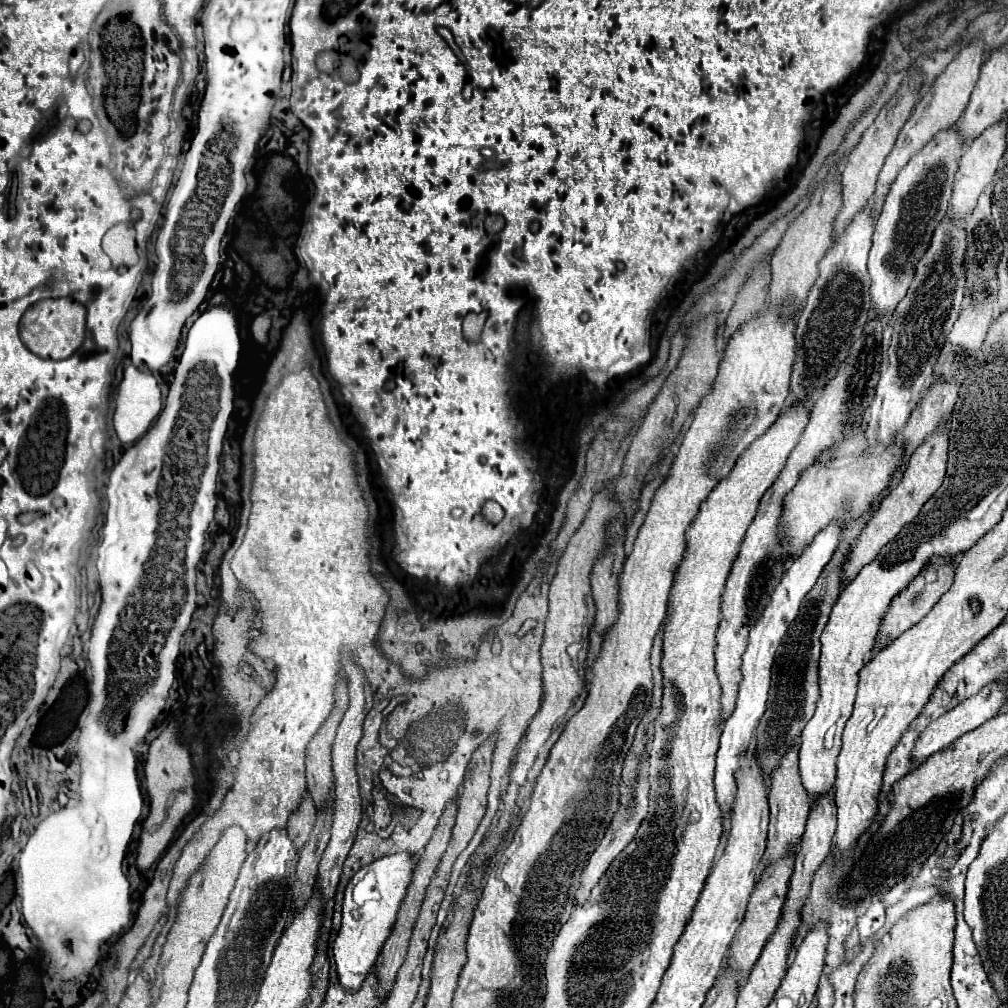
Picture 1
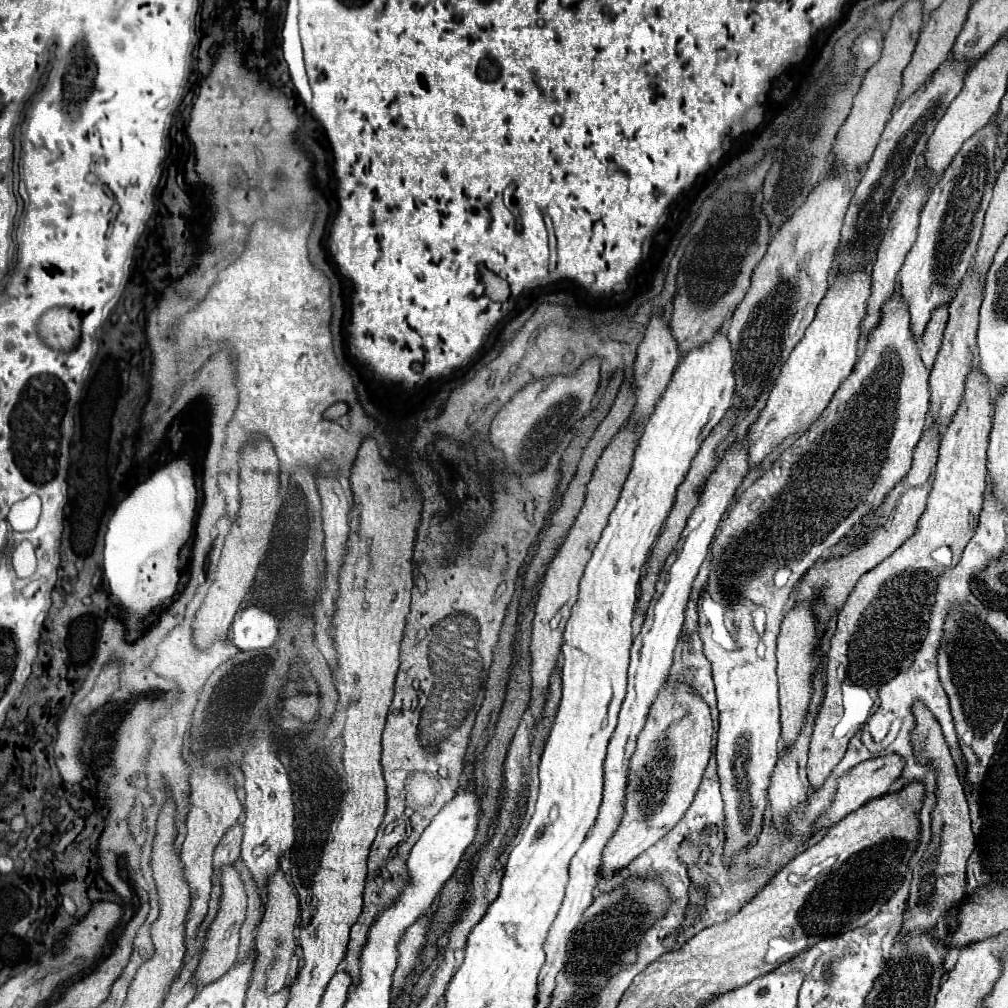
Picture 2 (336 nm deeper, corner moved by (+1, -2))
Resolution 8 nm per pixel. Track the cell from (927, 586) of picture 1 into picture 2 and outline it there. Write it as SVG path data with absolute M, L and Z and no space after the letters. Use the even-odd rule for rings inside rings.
M973 368L967 376L961 406L941 438L933 490L915 534L897 552L877 564L877 568L861 576L837 616L837 630L831 636L831 648L827 652L827 694L815 718L807 762L807 778L815 790L829 778L845 756L849 740L875 712L875 698L881 684L911 668L917 648L921 648L927 636L937 580L941 572L957 566L965 544L977 528L987 478L987 440L993 412L991 392L985 376ZM941 546L949 546L949 550L941 550Z

